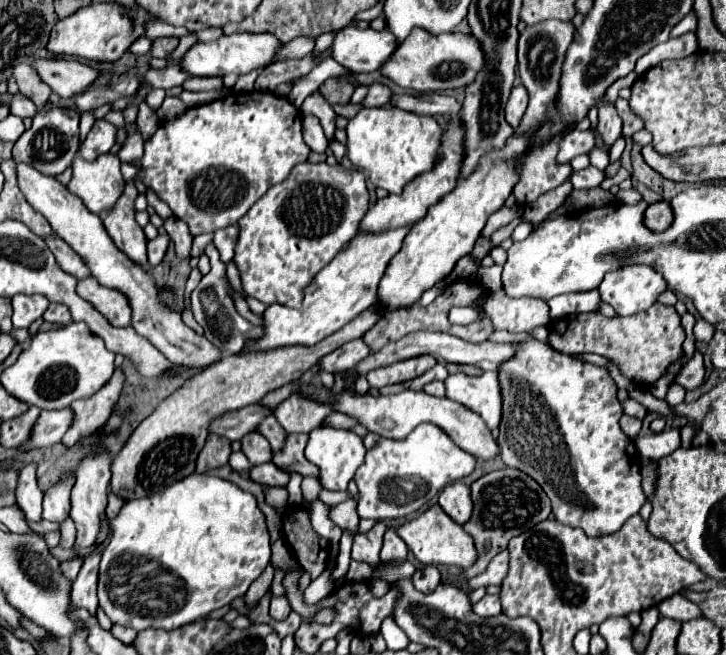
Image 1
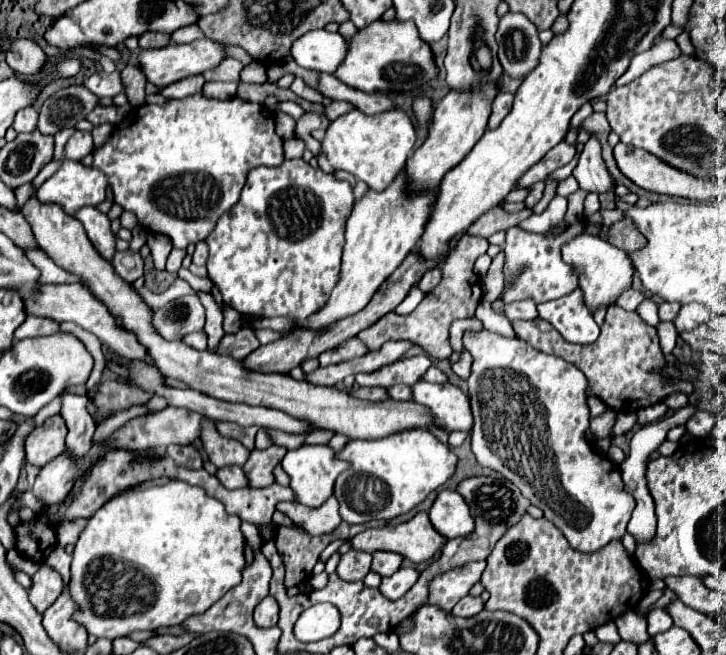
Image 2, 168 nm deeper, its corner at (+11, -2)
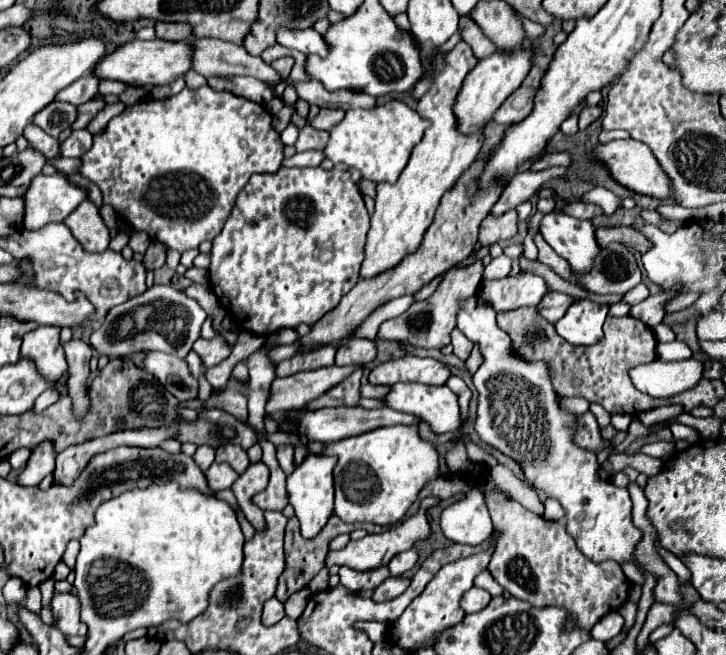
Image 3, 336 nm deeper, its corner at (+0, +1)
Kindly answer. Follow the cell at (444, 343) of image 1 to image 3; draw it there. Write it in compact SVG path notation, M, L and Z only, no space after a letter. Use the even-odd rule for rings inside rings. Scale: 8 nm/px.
M349 364L349 366L323 366L317 370L305 370L297 372L293 376L275 378L271 388L275 388L275 396L267 400L267 412L277 410L291 410L291 408L303 408L339 382L343 382L351 372L361 368L361 364Z

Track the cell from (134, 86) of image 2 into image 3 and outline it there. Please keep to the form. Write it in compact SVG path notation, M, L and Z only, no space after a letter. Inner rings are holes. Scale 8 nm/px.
M105 80L99 86L99 94L123 94L129 88L129 84L115 82L115 80Z

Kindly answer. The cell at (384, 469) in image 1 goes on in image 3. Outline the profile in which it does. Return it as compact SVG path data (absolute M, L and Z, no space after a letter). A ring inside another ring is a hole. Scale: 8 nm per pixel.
M383 426L371 432L351 436L333 444L327 444L327 456L337 456L339 462L335 466L335 514L345 522L373 522L381 526L397 524L409 506L419 498L419 492L431 480L441 476L441 454L431 442L425 442L419 436L419 426Z

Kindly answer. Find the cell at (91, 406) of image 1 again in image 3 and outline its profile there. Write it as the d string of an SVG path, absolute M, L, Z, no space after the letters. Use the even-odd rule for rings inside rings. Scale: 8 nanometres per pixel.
M43 440L43 444L39 442L31 452L31 458L25 470L19 474L19 484L37 486L45 476L53 474L55 456L57 456L57 450L55 450L53 440Z

